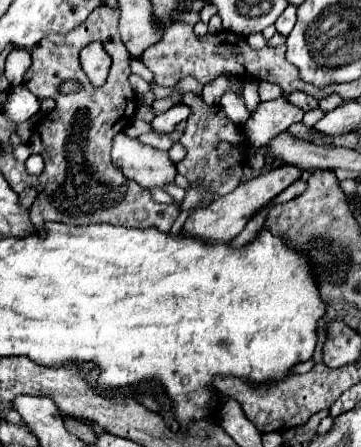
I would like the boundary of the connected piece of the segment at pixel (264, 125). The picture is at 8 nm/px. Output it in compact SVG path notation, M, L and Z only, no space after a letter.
M285 98L261 102L245 122L245 136L251 146L265 146L275 134L287 130L303 118L303 110L289 104Z

